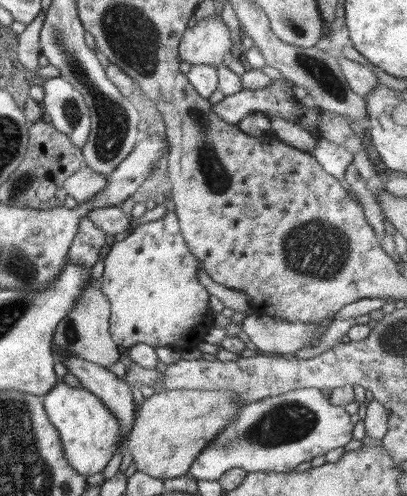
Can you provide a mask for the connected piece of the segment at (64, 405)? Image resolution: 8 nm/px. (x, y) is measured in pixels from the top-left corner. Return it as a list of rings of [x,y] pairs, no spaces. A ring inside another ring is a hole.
[[[57,383],[41,400],[50,424],[60,436],[65,457],[75,473],[88,477],[103,472],[118,445],[120,424],[114,418],[114,413],[88,390],[72,388],[65,383]]]

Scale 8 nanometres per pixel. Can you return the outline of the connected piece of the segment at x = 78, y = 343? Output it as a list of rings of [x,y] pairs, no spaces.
[[[95,279],[87,280],[85,289],[77,303],[70,312],[58,323],[53,336],[54,352],[78,355],[78,358],[92,362],[102,368],[110,368],[112,364],[120,360],[118,345],[112,340],[109,331],[109,318],[111,306],[106,295],[100,290]]]

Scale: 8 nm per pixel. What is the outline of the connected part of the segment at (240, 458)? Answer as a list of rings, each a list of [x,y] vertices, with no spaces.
[[[302,388],[267,397],[242,406],[239,413],[218,433],[214,441],[194,460],[188,476],[194,480],[215,480],[233,468],[246,472],[289,473],[302,462],[311,462],[329,450],[353,440],[351,415],[342,406],[333,406],[320,389]]]

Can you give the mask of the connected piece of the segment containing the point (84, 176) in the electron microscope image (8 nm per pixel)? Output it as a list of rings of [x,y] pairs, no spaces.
[[[83,166],[64,181],[64,188],[76,202],[92,200],[103,188],[106,188],[107,177]]]

